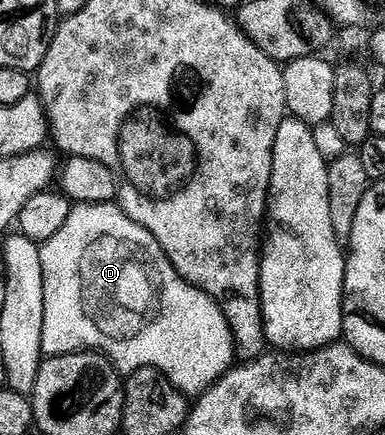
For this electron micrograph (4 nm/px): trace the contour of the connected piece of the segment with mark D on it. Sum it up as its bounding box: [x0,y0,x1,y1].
[40,204,235,399]

